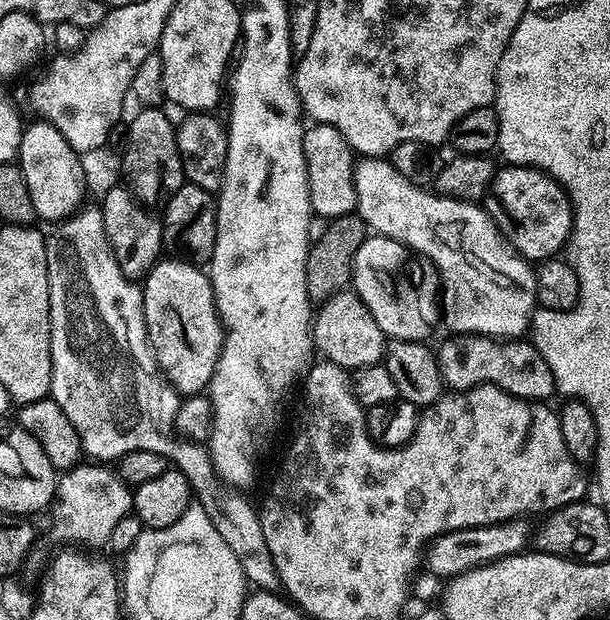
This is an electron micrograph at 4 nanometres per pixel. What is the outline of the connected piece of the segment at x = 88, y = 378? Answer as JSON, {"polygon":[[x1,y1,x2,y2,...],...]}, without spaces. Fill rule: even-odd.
{"polygon":[[80,207,66,220,58,221,47,236,53,362,50,399,57,402,65,418,73,424,80,449,86,455,88,452,92,461,118,462,133,450,153,450,153,454,161,454,168,465,185,474,198,507,209,514,209,522,213,522,217,534,221,534,229,550,237,554,237,562,241,562,248,585,264,592,275,592,280,587,279,575,273,566,269,546,265,546,256,505,251,505,236,485,227,483,215,473,211,453,202,443,177,434,175,419,181,396,160,372,155,355,151,352,143,313,143,289,123,273,121,266,117,266,117,258,105,234,102,211,98,207,87,207]]}

